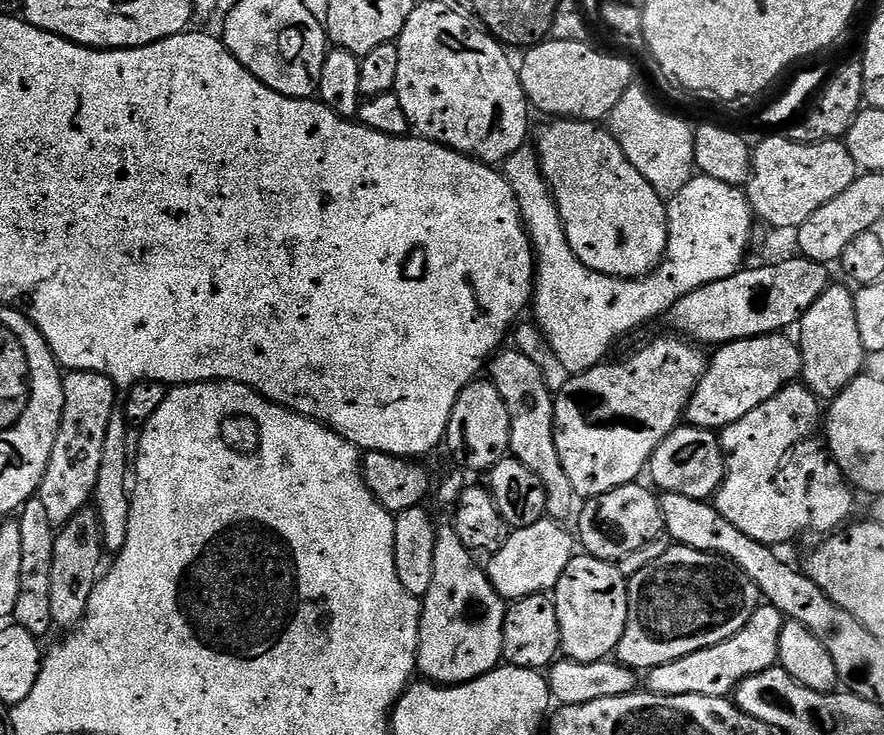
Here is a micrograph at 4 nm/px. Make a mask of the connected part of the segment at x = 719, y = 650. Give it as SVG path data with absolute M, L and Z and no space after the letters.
M761 603L756 613L746 622L746 626L742 626L738 634L726 638L726 642L718 642L718 646L710 646L706 650L686 654L686 658L678 658L674 662L666 662L657 668L647 669L647 691L654 693L655 696L702 694L731 697L746 678L777 667L780 659L778 638L785 623L786 617L774 605Z

